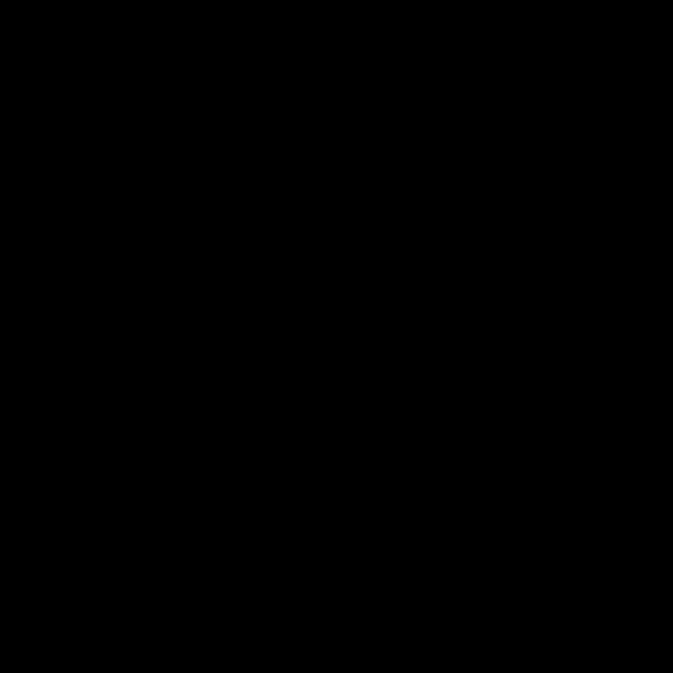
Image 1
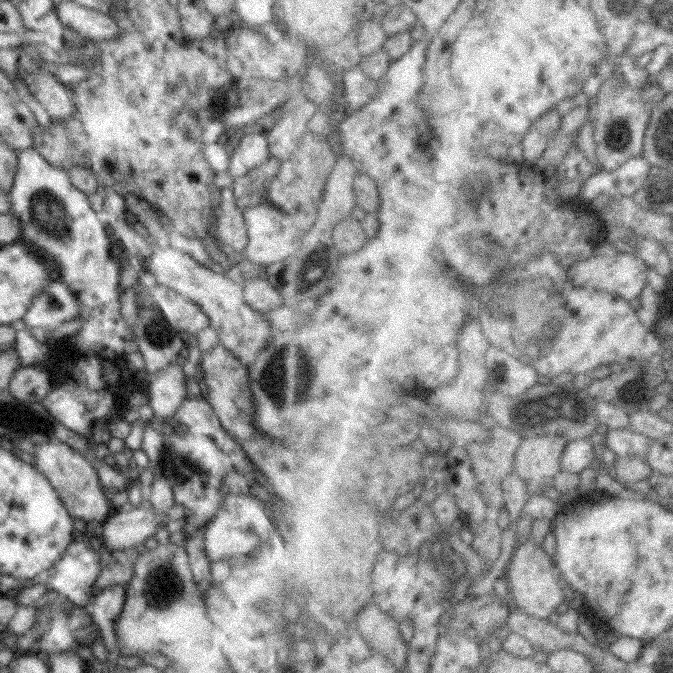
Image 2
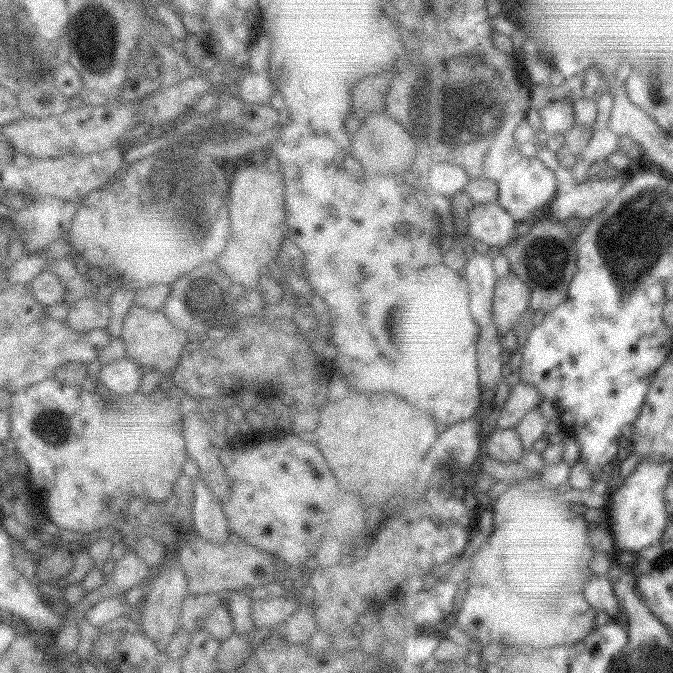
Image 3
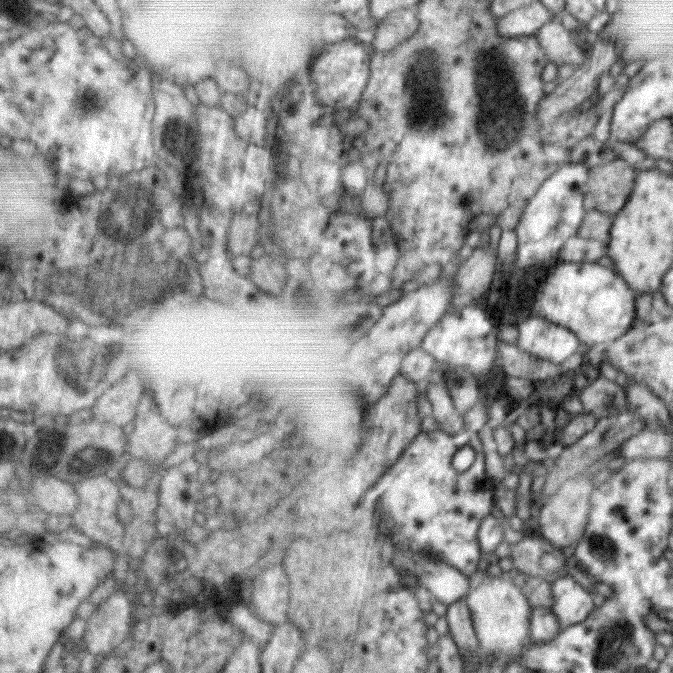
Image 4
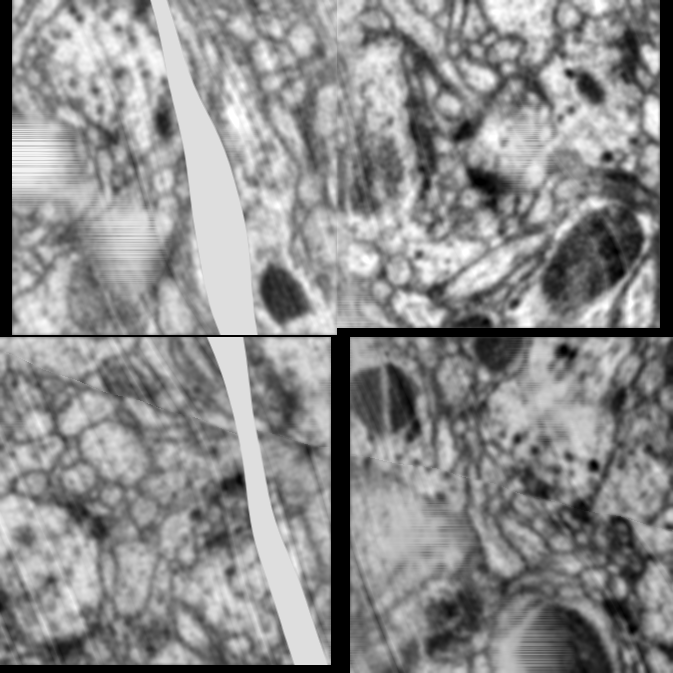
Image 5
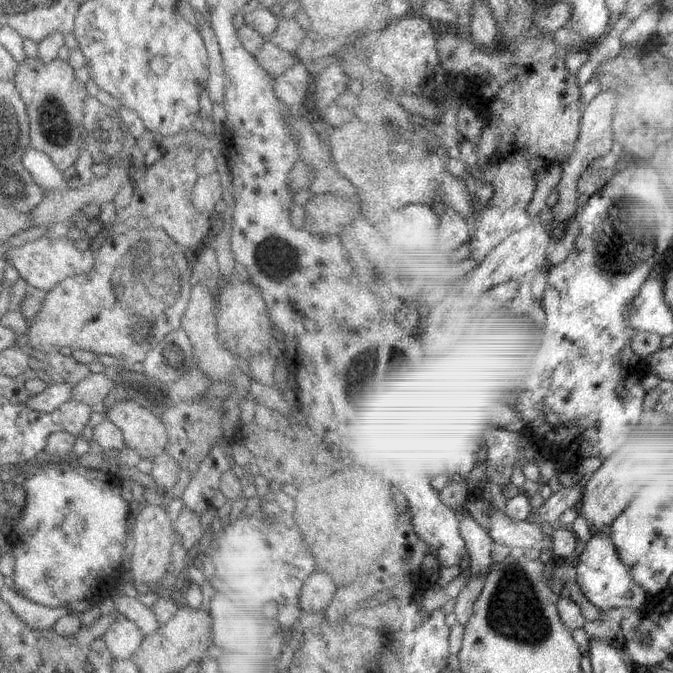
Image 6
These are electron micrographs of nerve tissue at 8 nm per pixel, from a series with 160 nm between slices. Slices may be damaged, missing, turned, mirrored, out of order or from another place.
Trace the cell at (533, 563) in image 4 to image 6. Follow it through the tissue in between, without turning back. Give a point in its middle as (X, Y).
(527, 535)

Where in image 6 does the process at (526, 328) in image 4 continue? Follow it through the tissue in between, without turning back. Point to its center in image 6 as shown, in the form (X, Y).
(649, 312)

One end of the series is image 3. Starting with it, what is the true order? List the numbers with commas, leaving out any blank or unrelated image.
3, 5, 6, 2, 4

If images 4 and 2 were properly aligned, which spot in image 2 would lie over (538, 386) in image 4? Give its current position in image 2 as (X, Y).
(78, 360)

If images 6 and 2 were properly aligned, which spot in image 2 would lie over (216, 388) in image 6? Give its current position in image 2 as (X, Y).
(460, 401)

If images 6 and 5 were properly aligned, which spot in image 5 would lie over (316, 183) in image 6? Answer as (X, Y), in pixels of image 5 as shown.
(316, 219)

